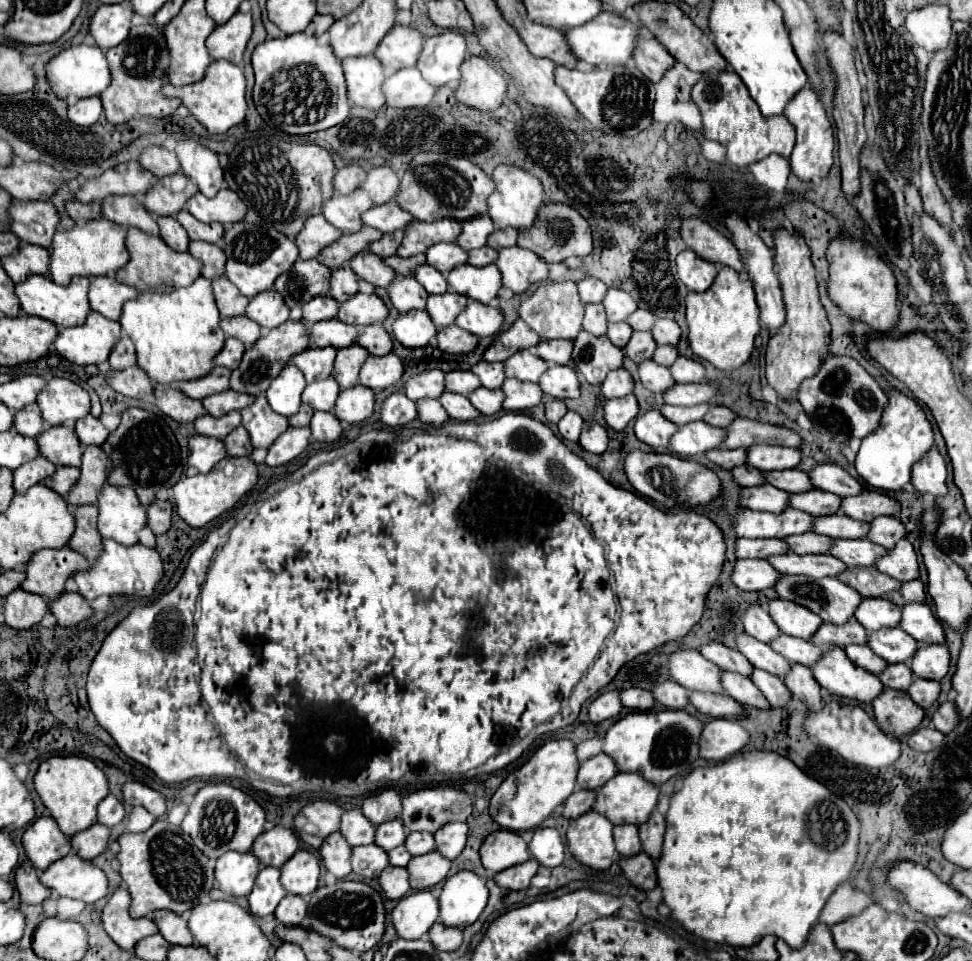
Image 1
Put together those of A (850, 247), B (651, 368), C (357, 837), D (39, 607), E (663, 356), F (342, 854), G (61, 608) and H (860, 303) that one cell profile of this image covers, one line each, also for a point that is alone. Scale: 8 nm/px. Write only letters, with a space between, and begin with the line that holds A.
A H
B
C
D
E
F
G

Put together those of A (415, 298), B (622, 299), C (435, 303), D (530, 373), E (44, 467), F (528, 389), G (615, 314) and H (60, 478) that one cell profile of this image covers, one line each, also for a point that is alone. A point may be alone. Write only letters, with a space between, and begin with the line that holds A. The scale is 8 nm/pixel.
A
B G
C
D
E
F
H

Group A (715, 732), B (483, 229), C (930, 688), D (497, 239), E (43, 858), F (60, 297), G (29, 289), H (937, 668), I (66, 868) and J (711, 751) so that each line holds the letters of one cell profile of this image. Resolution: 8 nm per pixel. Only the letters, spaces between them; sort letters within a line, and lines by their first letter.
A J
B
C
D
E
F G
H
I

